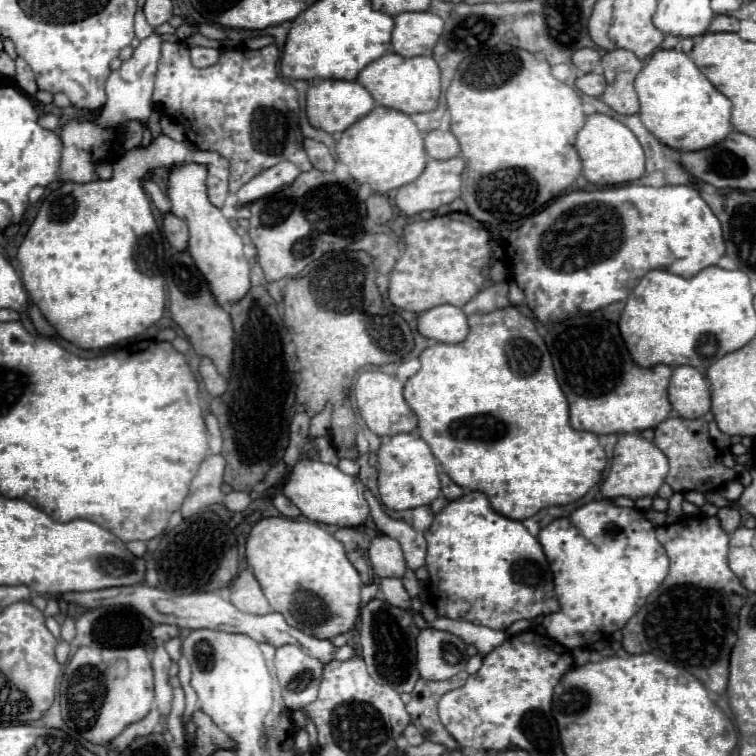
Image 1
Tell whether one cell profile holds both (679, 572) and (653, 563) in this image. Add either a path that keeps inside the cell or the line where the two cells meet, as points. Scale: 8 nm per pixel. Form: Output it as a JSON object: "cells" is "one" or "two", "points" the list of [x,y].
{"cells":"two","points":[[635,615],[647,602],[648,596],[655,592],[660,587],[660,584],[664,582],[669,572],[669,558],[666,549],[656,538],[655,528]]}

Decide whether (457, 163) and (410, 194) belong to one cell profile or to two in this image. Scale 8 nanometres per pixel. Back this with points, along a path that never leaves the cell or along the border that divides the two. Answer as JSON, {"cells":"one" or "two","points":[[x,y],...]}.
{"cells":"one","points":[[436,173],[414,194]]}

